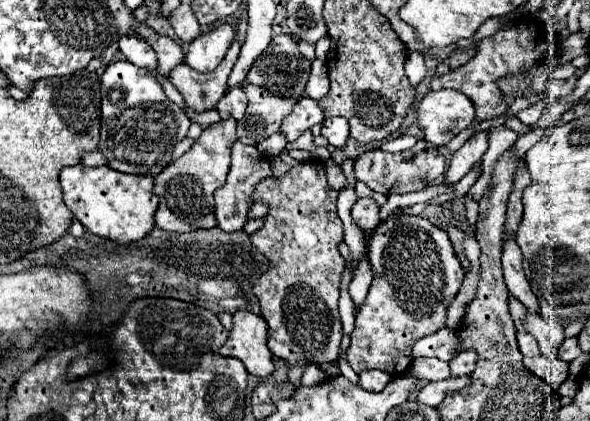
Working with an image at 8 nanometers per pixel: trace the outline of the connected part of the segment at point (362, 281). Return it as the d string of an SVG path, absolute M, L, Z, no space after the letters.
M363 251L363 257L357 265L357 271L355 271L355 277L349 285L349 293L351 293L351 299L357 307L361 307L361 303L365 301L365 295L371 287L371 281L373 281L373 269L371 269L371 263L367 259L367 253Z

